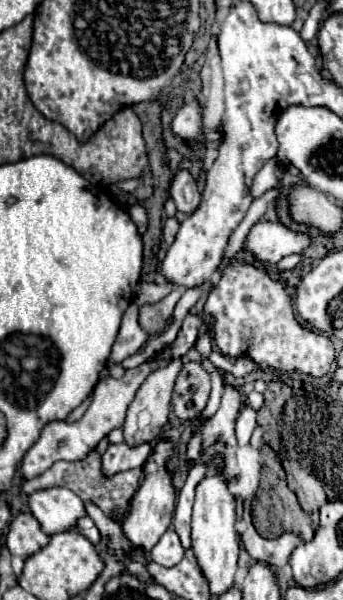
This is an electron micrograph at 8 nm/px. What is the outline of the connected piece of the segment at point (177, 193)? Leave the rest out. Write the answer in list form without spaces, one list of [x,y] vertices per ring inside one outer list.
[[[177,170],[177,174],[173,176],[173,182],[171,182],[171,196],[177,204],[177,210],[181,210],[185,214],[191,214],[197,210],[197,206],[201,202],[201,194],[199,194],[197,182],[189,174],[189,170]]]

